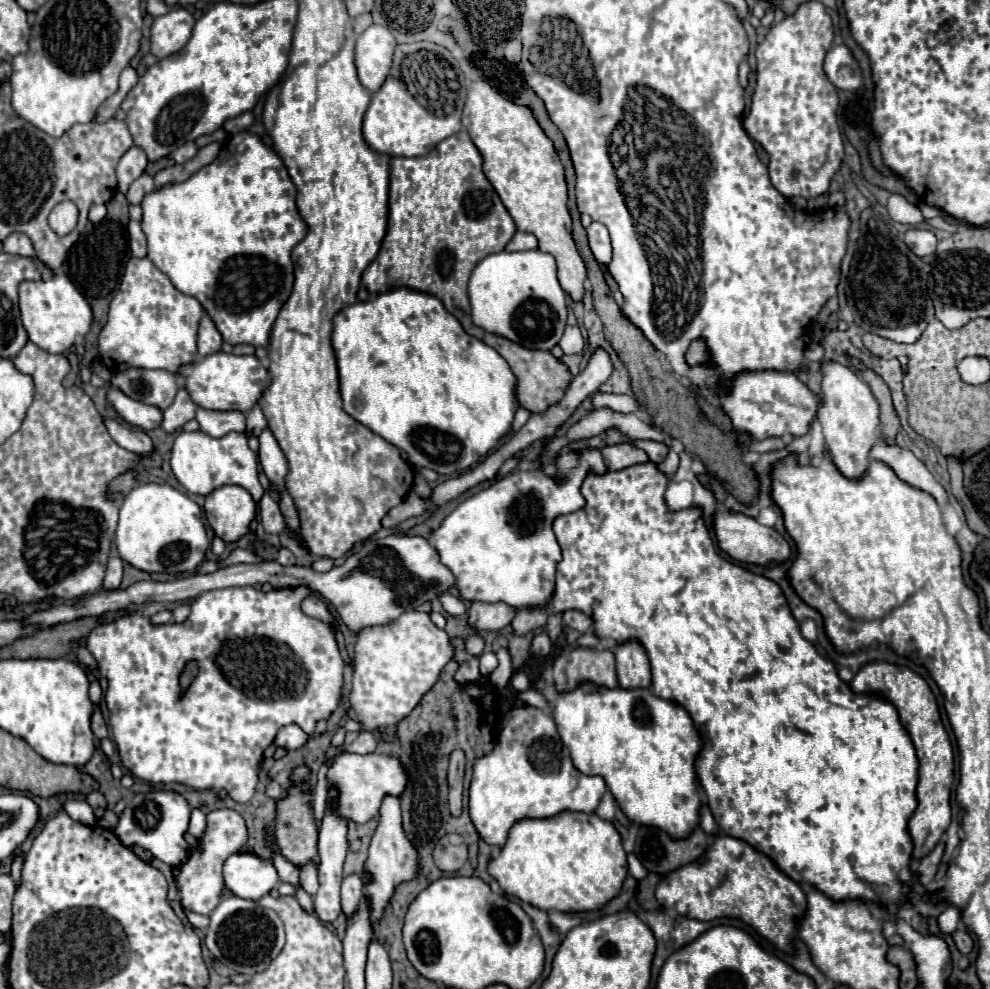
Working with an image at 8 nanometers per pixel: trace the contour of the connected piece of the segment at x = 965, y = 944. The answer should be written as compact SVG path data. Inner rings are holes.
M958 928L956 932L952 932L952 940L954 940L956 948L958 948L962 954L970 954L970 950L972 950L974 942L972 942L970 934L968 934L964 928Z

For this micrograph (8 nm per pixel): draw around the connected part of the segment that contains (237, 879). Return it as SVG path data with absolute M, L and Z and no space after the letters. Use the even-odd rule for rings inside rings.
M240 852L224 862L224 882L234 896L260 900L278 884L278 872L270 860Z

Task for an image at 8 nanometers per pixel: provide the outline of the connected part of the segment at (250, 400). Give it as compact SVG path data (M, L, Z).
M216 352L204 356L200 362L182 366L180 374L186 378L186 390L190 392L196 406L210 410L240 410L248 412L260 400L260 394L268 388L268 370L256 356L236 356Z

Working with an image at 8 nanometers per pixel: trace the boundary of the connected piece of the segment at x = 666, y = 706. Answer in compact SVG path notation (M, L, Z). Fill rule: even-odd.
M540 682L538 684L538 690L546 696L546 700L552 704L554 712L554 722L558 726L558 734L562 738L562 742L568 746L570 750L570 756L572 756L572 762L574 766L582 772L582 774L588 774L588 776L602 776L608 790L612 792L612 796L616 798L618 806L622 808L622 812L628 816L628 820L632 824L640 824L640 822L652 822L652 826L660 826L660 830L668 830L668 834L688 834L688 830L692 830L692 826L698 826L700 824L700 808L702 808L702 798L700 798L700 792L698 792L698 784L696 784L696 758L700 754L700 734L696 732L690 716L686 714L684 708L680 708L678 704L674 702L668 702L668 700L662 700L658 696L654 696L650 690L622 690L622 688L614 688L614 690L608 690L608 688L600 688L600 686L592 686L592 684L582 684L578 686L574 692L570 694L558 694L554 690L554 684L552 682Z

